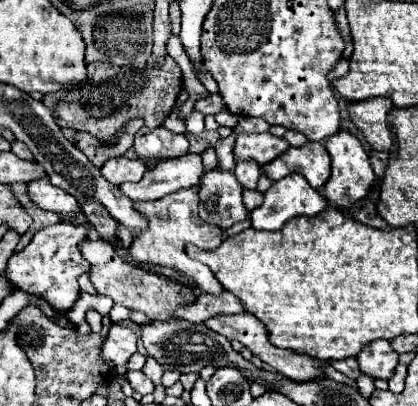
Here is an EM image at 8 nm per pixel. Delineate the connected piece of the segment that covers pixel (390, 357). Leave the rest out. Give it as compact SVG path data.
M375 340L367 348L363 348L363 352L357 356L357 360L365 374L369 374L373 378L389 380L399 362L399 354L391 348L389 340Z

